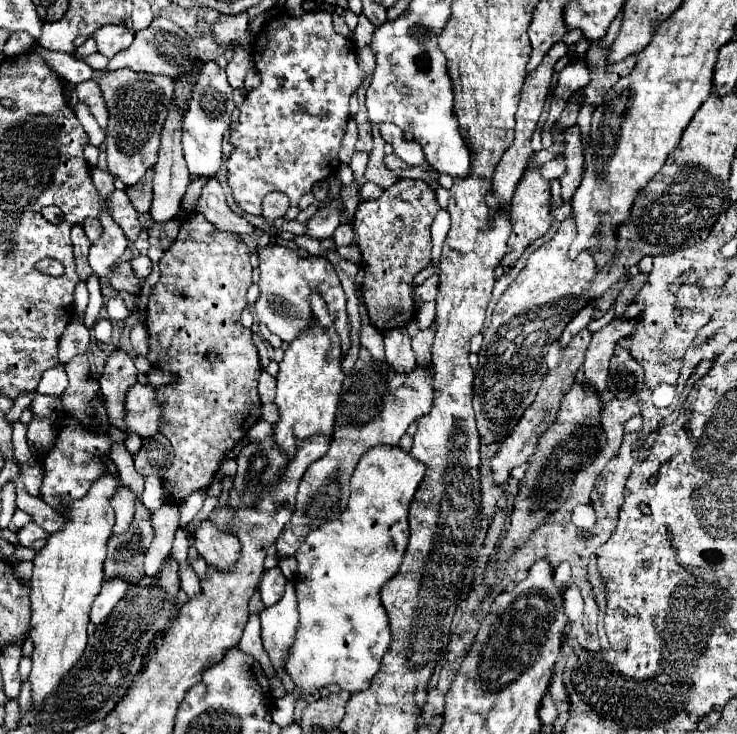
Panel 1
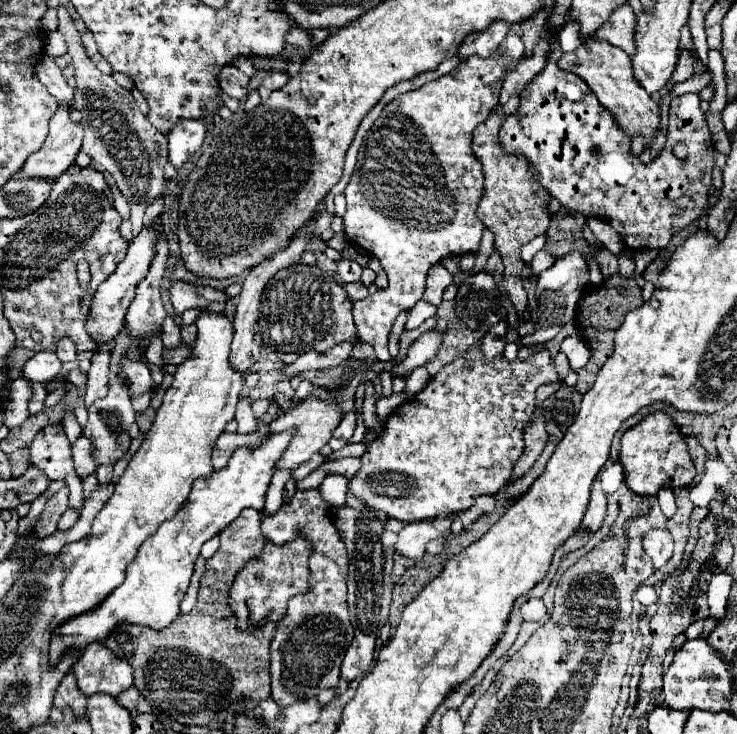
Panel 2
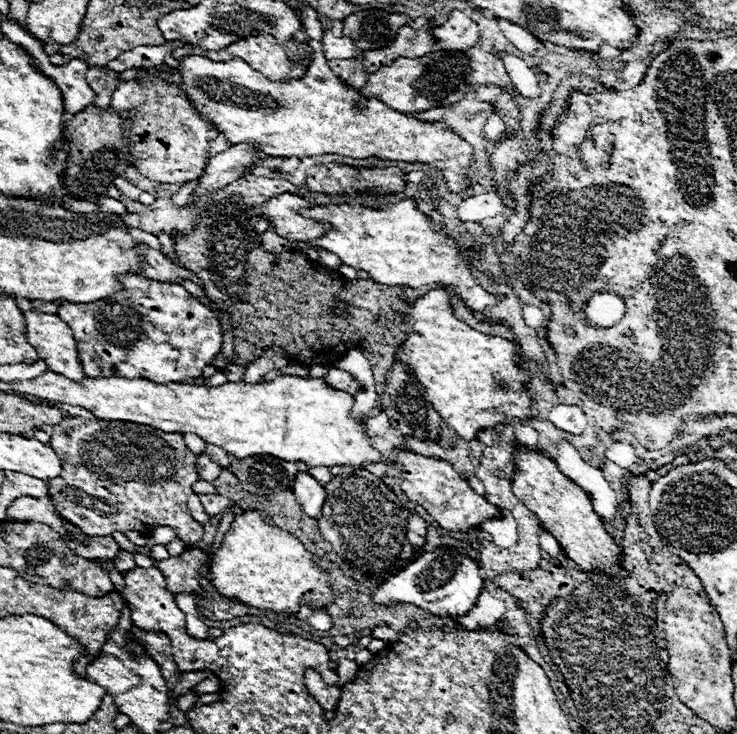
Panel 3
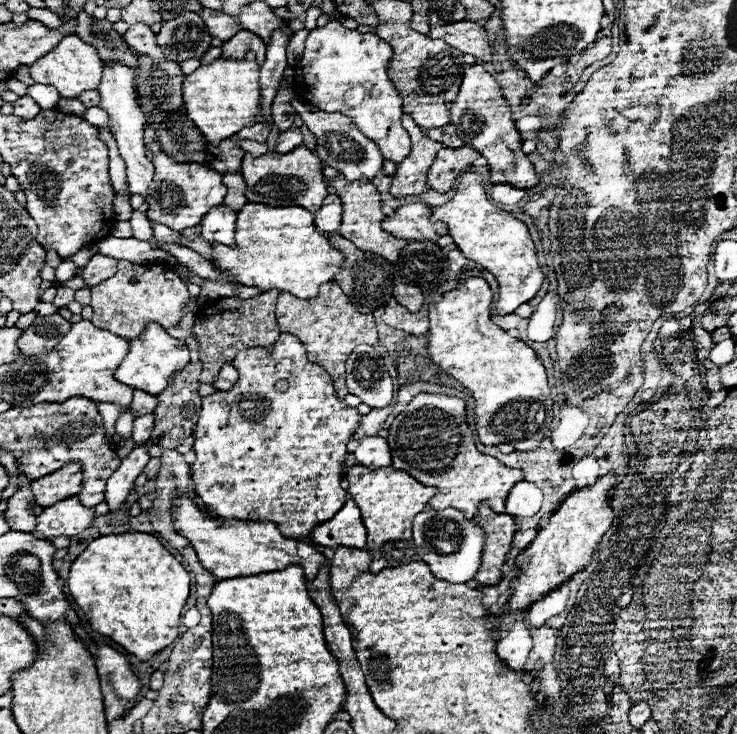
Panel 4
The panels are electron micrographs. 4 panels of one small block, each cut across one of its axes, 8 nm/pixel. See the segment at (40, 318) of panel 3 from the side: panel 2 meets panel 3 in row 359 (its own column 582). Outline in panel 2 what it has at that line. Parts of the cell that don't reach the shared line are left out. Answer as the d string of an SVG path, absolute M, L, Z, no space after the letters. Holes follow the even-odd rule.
M590 36L574 52L564 54L558 60L558 68L580 76L590 86L590 90L596 94L600 104L606 106L616 116L620 126L630 136L644 134L646 146L652 144L654 132L660 128L660 106L658 106L658 102L654 102L650 98L650 94L646 94L646 90L642 90L642 86L638 86L638 82L634 82L630 56L624 50L610 46L610 42L606 42L606 40Z

